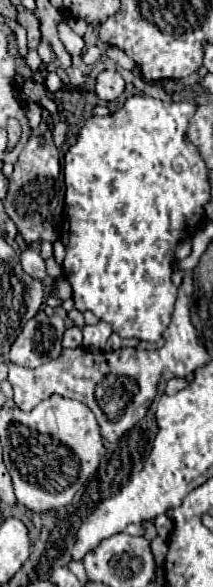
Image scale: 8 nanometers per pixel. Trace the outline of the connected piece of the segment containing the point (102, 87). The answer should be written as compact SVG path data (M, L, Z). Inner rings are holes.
M104 69L96 77L94 91L100 101L116 101L124 93L124 79L116 69Z

